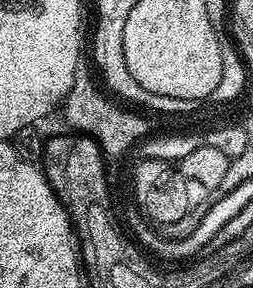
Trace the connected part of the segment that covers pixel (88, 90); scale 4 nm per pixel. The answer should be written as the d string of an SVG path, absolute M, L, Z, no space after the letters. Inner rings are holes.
M85 61L78 63L71 89L63 100L63 108L65 107L63 116L66 123L74 132L94 140L106 156L121 155L124 151L131 150L133 146L136 148L151 131L148 121L143 116L136 115L136 113L141 113L126 109L120 102L110 103L110 96L102 90L99 83L99 88L97 88L96 82L98 83L98 80L95 78L94 68ZM93 75L95 80L93 80ZM124 109L129 111L124 111Z

